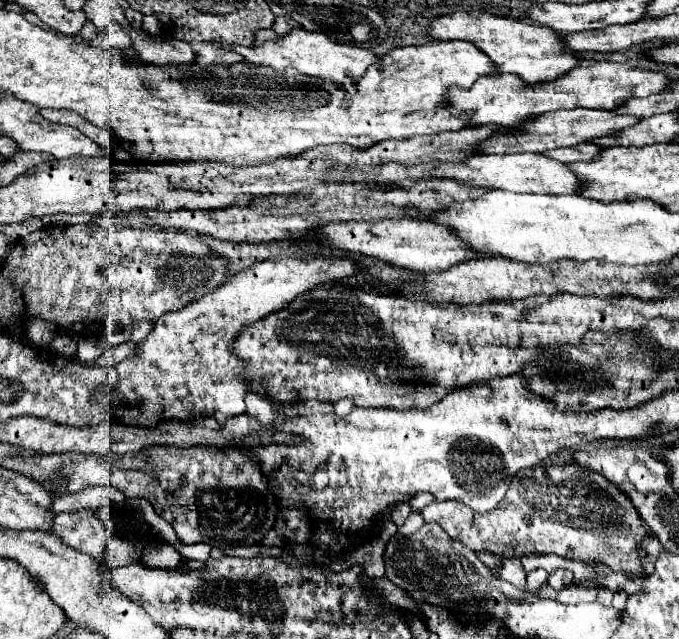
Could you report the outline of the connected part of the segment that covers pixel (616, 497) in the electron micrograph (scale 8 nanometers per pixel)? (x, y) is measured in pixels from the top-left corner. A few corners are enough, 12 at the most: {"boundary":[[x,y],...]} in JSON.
{"boundary":[[536,465],[484,551],[598,561],[642,579],[636,509],[600,473]]}

